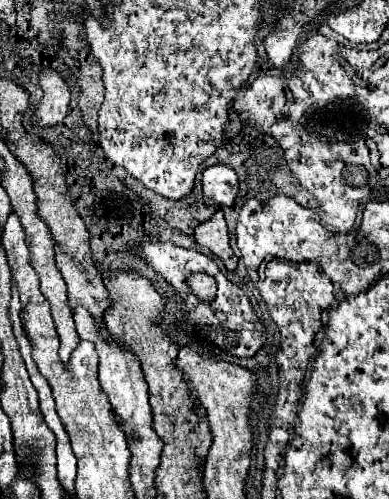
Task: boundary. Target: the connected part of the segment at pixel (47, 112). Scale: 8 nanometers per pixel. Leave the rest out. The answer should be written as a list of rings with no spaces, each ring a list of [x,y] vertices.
[[[44,69],[40,73],[40,87],[44,89],[44,99],[36,109],[38,125],[50,127],[62,123],[64,117],[68,115],[70,97],[72,97],[68,83],[54,69]]]

